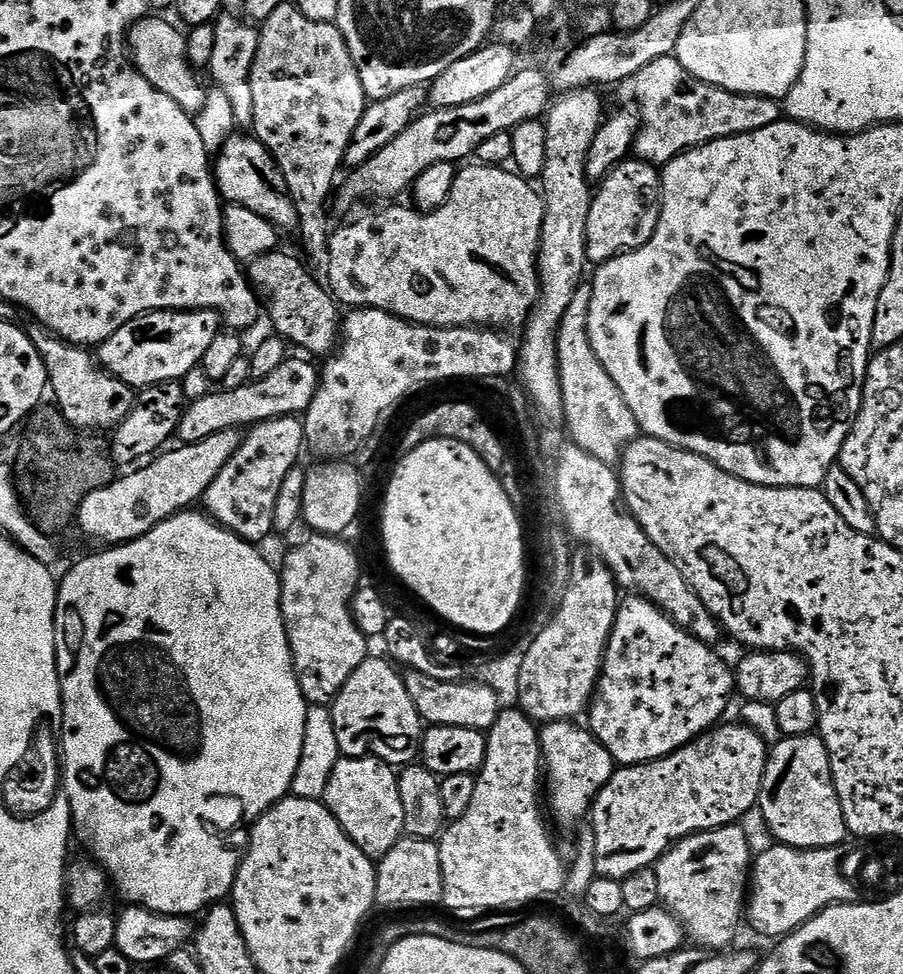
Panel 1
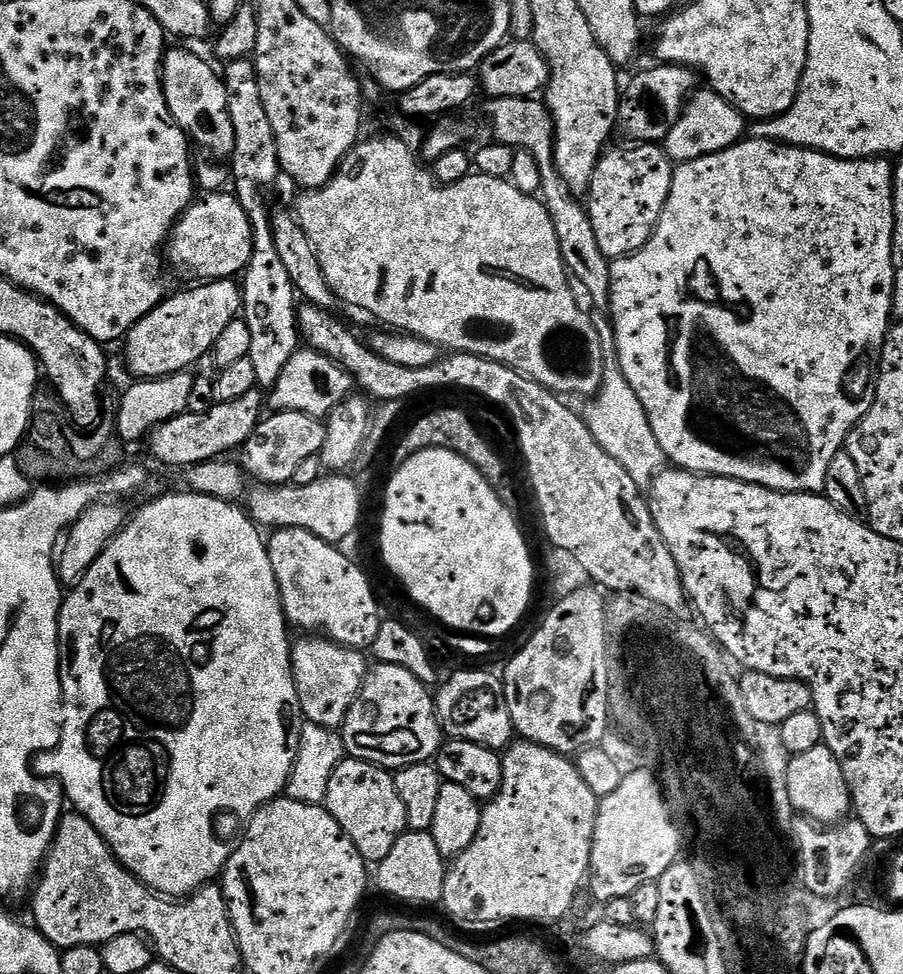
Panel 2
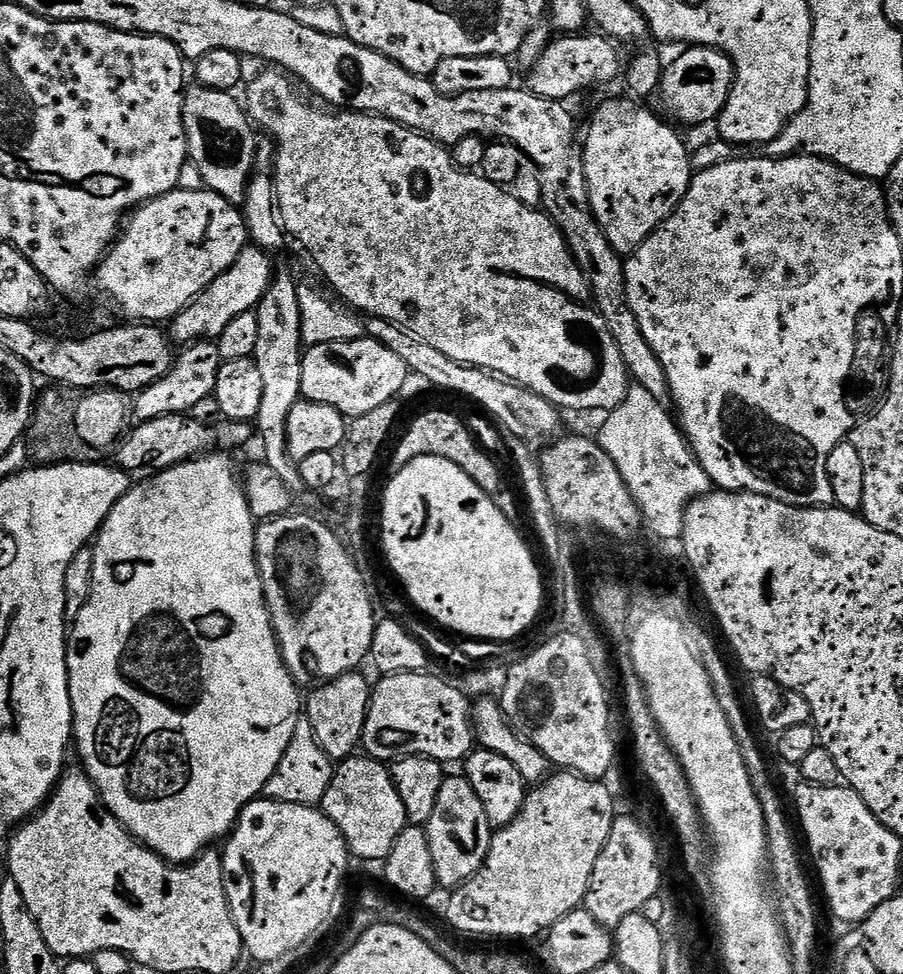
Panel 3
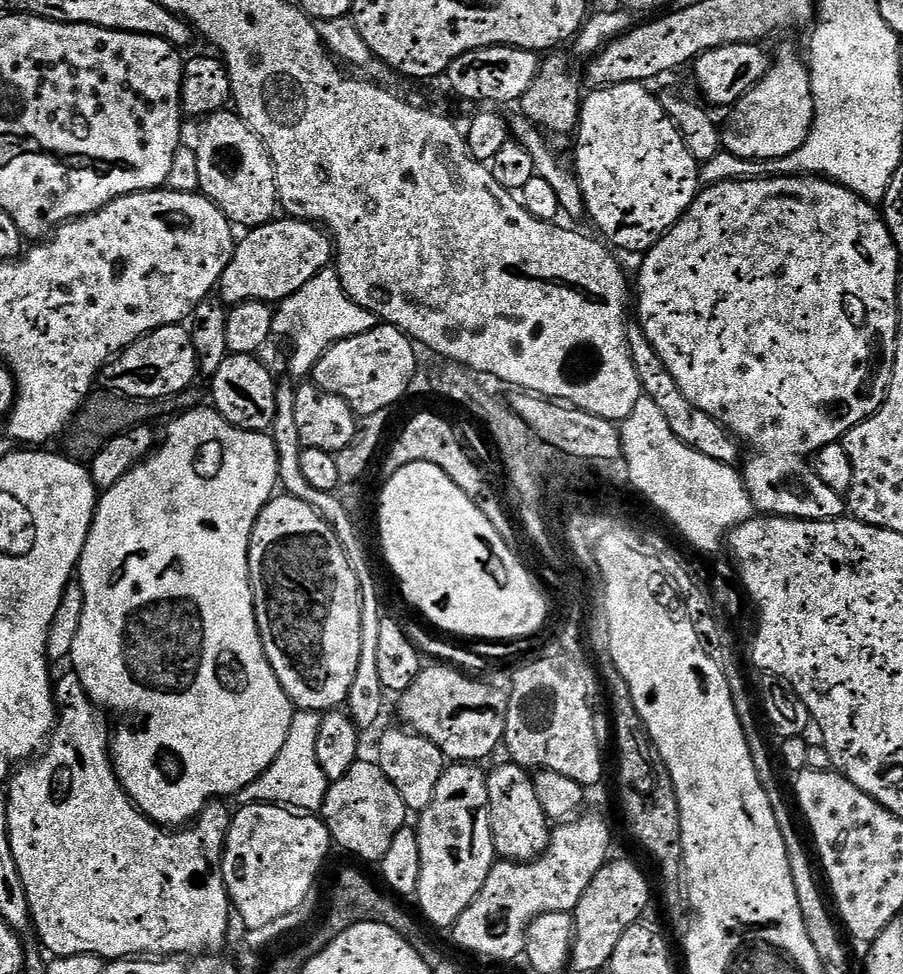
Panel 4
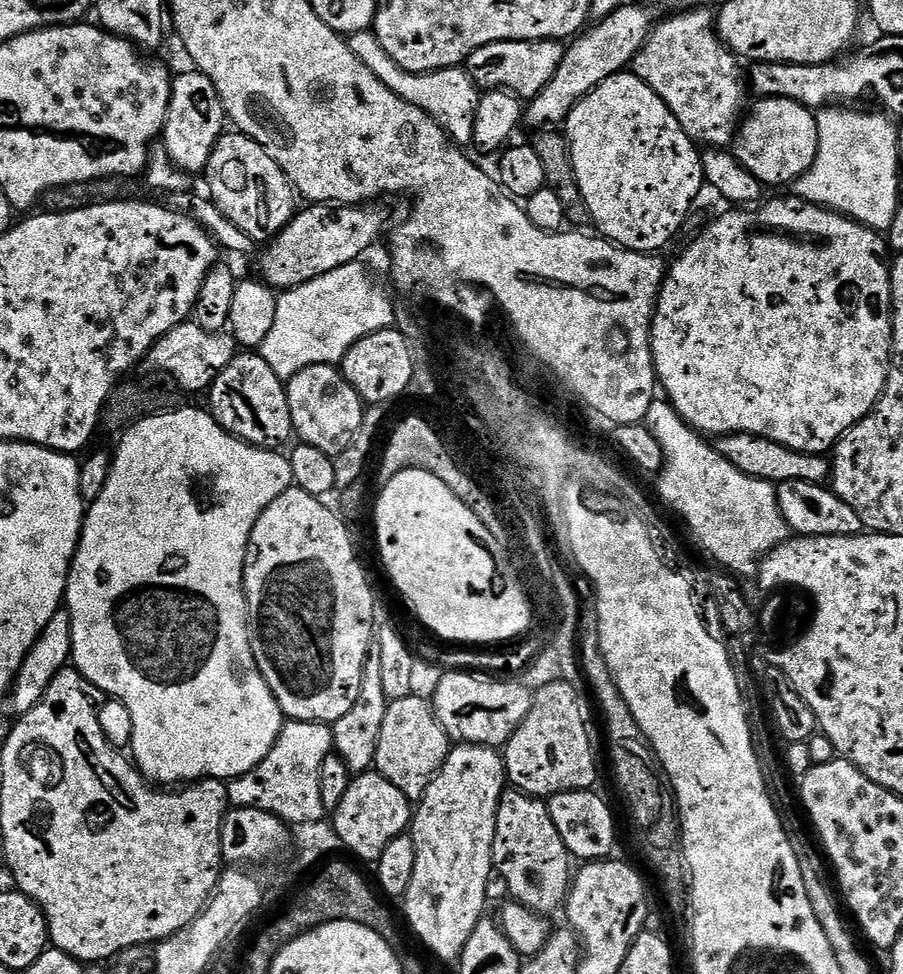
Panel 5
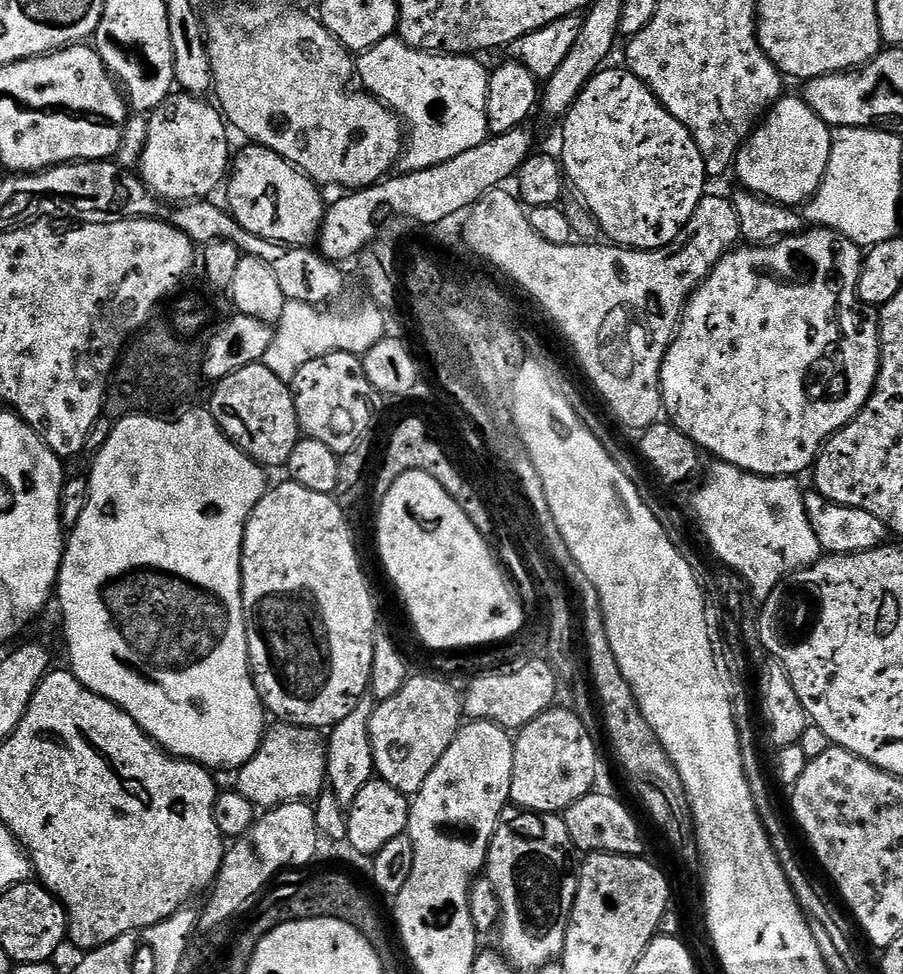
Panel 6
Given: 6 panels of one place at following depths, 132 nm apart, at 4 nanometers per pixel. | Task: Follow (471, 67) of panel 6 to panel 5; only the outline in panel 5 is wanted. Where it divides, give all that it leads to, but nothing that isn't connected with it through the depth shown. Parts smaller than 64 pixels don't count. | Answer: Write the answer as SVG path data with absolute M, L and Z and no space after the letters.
M375 31L356 32L347 37L350 50L358 54L360 61L377 76L383 84L394 94L398 94L406 102L418 106L430 118L434 118L440 124L441 128L452 137L453 141L460 146L472 144L474 138L474 114L478 110L482 92L476 87L476 84L468 76L463 67L443 68L437 72L411 72L402 70L390 54L382 48L382 42L378 42Z

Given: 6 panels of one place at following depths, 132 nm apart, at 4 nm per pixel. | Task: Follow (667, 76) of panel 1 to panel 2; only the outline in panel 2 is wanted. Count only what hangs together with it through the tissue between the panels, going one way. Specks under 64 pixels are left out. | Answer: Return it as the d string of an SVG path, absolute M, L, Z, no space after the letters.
M697 90L692 93L684 106L684 113L674 122L670 134L662 142L669 160L676 164L685 164L703 156L726 150L745 139L744 123L746 117L736 109L722 94L711 90Z

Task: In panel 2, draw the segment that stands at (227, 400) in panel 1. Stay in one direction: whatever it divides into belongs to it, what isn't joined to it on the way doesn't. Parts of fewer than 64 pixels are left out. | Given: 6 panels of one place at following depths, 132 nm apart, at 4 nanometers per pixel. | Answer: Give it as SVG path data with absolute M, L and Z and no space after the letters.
M307 346L301 347L278 374L278 380L267 393L266 404L272 412L301 412L317 418L326 418L349 396L353 395L352 375L321 352Z

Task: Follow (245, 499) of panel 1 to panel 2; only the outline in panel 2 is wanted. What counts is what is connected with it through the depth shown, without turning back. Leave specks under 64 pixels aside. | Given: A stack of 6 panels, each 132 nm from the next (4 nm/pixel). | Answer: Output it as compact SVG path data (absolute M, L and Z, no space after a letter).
M272 412L261 419L260 425L244 443L243 471L261 484L287 485L301 462L306 462L306 458L311 456L319 456L324 438L323 419L301 412Z

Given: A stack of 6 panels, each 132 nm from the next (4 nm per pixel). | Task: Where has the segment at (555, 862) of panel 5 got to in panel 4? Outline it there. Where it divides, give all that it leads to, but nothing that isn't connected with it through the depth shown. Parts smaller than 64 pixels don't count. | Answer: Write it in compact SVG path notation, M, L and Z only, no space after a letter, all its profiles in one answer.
M505 762L497 766L493 772L487 773L488 777L488 812L491 814L490 826L492 837L496 847L497 857L517 862L527 862L541 856L552 841L553 829L550 827L548 815L542 808L542 802L538 800L536 782L533 773L520 765Z

